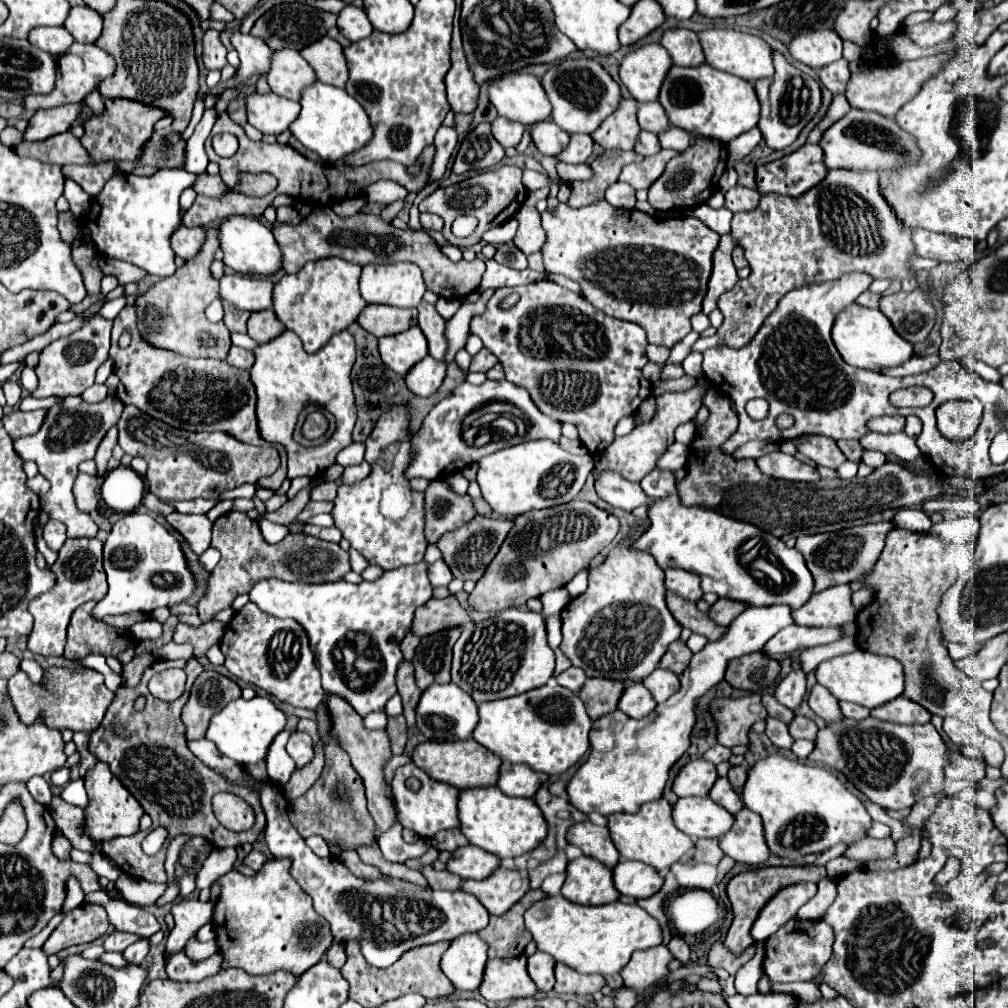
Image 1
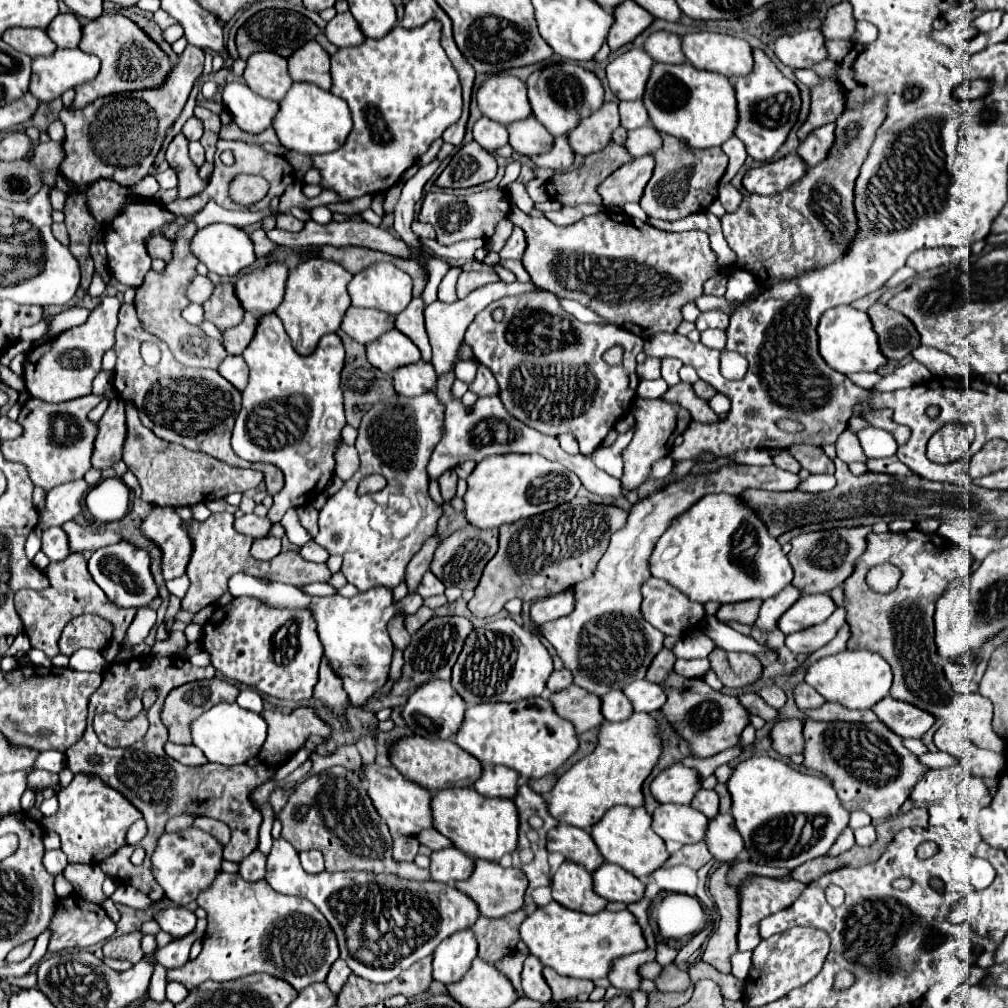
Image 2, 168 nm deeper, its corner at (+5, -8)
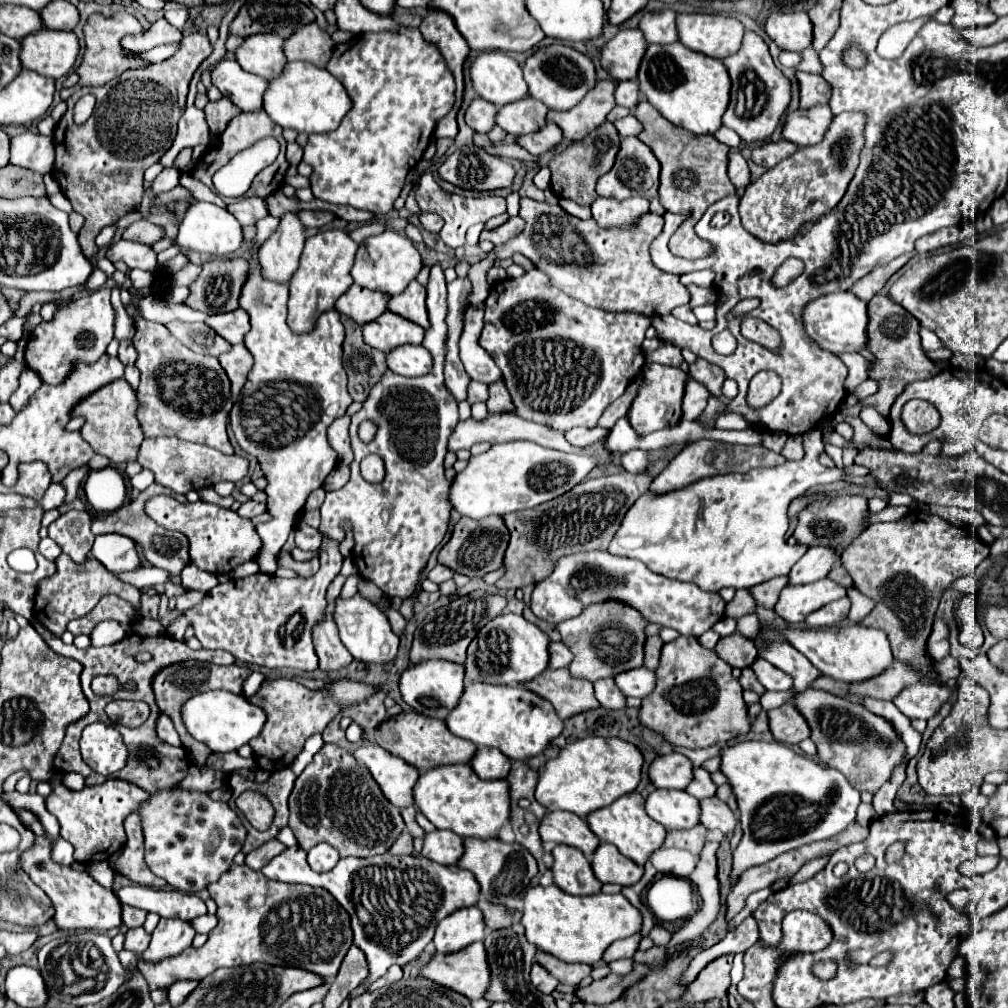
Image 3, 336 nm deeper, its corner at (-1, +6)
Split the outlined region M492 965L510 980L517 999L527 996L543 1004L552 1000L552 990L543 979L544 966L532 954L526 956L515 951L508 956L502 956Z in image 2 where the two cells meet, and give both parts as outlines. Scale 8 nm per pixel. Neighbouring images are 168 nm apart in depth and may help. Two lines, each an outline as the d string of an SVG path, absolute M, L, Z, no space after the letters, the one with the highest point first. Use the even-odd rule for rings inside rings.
M515 951L508 956L502 956L500 960L496 960L492 963L492 965L497 968L498 972L502 972L502 974L510 980L514 992L516 992L517 999L525 996L521 983L524 960L526 960L526 955Z
M527 955L522 969L521 983L527 998L545 1004L552 1000L552 990L543 979L543 967L535 956Z

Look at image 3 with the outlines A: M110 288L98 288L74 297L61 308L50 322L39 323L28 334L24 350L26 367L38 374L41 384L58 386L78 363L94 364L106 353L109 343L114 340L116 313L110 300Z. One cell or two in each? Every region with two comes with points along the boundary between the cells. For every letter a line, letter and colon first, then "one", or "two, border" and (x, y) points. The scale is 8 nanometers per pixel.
A: one

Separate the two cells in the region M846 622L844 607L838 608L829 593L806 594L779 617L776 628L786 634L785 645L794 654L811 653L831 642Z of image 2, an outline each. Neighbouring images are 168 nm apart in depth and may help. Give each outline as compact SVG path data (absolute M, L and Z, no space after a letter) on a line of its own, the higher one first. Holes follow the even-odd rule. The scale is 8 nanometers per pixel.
M829 593L806 594L779 617L776 628L789 635L828 620L838 607Z
M844 607L837 608L829 616L829 619L823 621L821 624L816 624L816 626L807 627L805 630L799 630L799 632L786 635L785 645L791 653L810 655L827 645L828 642L831 642L845 622L846 611Z

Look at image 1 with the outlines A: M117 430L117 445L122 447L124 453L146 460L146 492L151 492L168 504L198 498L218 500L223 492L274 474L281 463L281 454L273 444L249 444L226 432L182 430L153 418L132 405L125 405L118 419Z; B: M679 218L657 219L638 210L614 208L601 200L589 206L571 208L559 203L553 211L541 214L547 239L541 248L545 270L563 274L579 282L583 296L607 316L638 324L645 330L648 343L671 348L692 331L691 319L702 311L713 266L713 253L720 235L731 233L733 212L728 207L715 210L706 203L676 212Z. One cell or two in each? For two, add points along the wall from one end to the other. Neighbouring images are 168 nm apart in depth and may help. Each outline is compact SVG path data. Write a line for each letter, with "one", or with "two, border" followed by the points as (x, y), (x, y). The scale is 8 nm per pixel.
A: one
B: two, border (680, 216), (691, 215), (700, 219), (719, 235)

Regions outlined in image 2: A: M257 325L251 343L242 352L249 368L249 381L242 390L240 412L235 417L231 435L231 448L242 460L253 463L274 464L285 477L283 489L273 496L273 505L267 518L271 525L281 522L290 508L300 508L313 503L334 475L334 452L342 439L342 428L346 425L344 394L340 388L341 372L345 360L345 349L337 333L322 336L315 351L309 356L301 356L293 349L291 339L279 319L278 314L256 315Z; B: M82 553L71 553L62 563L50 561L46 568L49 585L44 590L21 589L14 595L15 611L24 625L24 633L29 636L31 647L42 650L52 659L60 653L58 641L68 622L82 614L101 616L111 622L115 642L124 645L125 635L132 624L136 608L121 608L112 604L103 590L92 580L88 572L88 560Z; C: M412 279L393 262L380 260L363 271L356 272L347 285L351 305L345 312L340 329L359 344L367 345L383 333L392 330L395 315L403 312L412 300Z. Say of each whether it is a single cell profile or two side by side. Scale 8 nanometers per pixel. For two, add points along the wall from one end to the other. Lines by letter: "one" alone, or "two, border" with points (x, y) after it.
A: one
B: one
C: two, border (352, 306), (376, 308), (387, 311), (393, 316)

